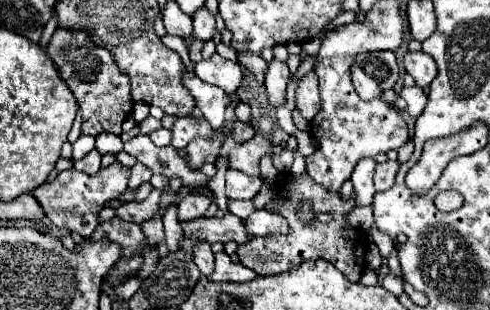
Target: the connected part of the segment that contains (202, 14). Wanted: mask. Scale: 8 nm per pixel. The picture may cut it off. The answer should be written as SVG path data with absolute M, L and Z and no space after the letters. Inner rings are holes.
M201 7L193 13L193 25L195 25L195 37L203 39L203 41L209 41L213 31L215 31L215 17L207 11L207 7Z

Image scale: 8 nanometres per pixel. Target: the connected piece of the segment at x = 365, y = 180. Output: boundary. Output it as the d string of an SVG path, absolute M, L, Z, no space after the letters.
M365 157L353 169L351 181L353 181L353 187L355 187L355 195L357 195L355 197L357 199L357 205L371 205L373 203L373 195L377 193L375 191L375 185L373 185L375 165L377 165L375 159Z

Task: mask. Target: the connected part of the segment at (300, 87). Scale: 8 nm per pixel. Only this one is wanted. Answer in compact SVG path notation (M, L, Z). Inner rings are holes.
M309 71L297 81L295 89L295 109L311 121L319 111L319 89L317 89L317 73Z

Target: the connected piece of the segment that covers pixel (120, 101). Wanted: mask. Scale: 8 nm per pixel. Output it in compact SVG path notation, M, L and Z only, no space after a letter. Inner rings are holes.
M57 27L51 35L51 41L47 43L47 53L57 65L61 79L67 83L67 87L73 91L83 125L83 135L97 137L99 133L122 133L122 124L133 111L133 99L131 99L131 81L127 75L123 75L113 59L113 55L105 49L95 45L83 31L63 29Z

